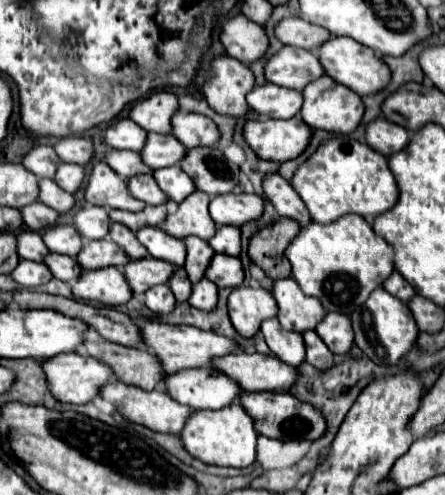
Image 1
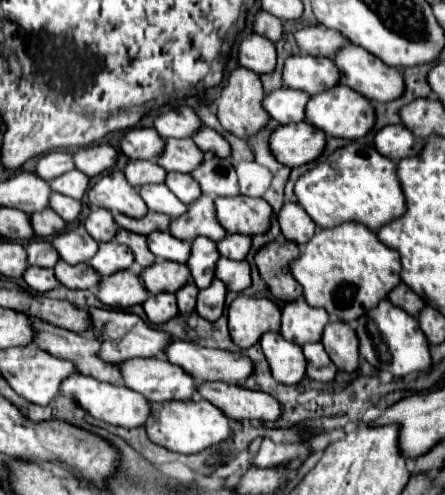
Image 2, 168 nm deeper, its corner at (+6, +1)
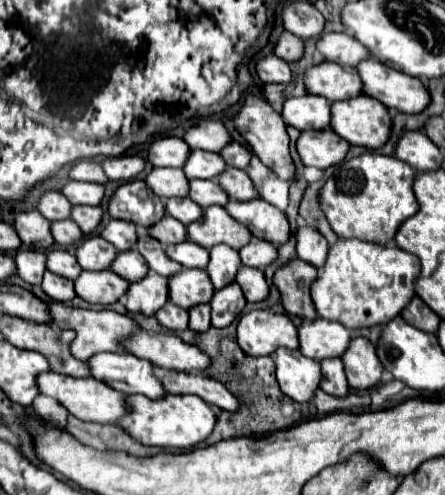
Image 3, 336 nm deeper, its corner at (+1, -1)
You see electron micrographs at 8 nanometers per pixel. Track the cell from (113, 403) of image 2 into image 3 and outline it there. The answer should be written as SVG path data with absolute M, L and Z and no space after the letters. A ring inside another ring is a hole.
M47 371L37 377L37 387L39 387L39 393L57 399L71 415L75 415L81 421L115 423L119 419L119 415L123 415L123 411L125 411L125 397L121 393L117 393L115 389L107 387L105 383L99 383L97 379L91 379L91 377L77 379L77 377Z

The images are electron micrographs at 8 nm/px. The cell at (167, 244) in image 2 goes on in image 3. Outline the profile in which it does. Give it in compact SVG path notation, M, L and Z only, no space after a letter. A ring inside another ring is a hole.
M191 241L167 247L167 255L173 261L177 261L183 267L189 267L189 269L205 269L207 263L209 263L209 251L205 247L191 243Z

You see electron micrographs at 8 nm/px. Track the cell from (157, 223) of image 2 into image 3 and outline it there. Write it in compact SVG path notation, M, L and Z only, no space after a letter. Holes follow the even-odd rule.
M165 215L155 227L151 227L147 231L149 231L151 237L155 237L159 243L163 243L163 247L187 241L187 229L185 229L185 225L179 223L177 219L173 219L171 215Z

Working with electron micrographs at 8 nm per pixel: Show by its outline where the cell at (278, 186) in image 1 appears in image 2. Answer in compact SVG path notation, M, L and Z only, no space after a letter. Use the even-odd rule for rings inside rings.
M284 203L278 213L278 223L284 237L290 237L298 245L304 245L316 231L314 221L298 203Z

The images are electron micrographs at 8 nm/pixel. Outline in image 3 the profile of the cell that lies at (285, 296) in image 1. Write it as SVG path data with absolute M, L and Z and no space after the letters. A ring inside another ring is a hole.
M327 319L303 321L299 327L299 351L315 361L343 357L349 347L349 331Z

